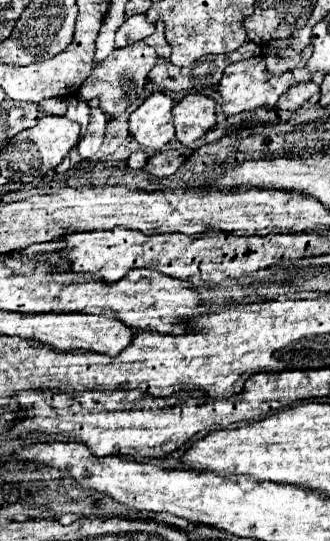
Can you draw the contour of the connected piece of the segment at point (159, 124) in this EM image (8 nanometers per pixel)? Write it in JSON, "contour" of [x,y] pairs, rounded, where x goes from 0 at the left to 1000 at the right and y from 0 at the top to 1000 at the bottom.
{"contour":[[[461,172],[388,224],[400,253],[442,275],[485,279],[527,257],[521,227],[527,183],[497,172]]]}

